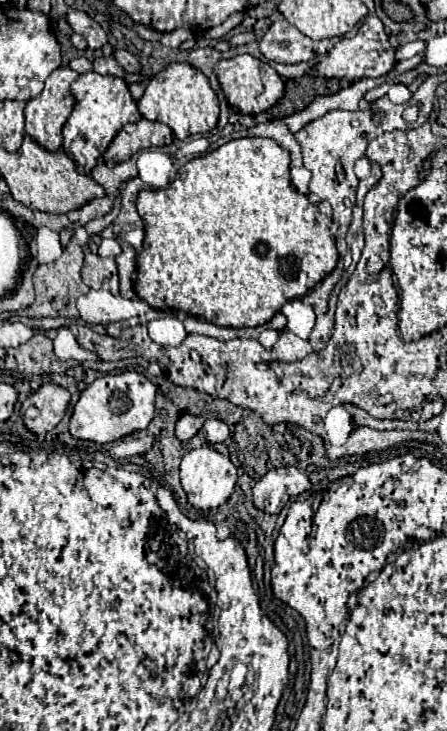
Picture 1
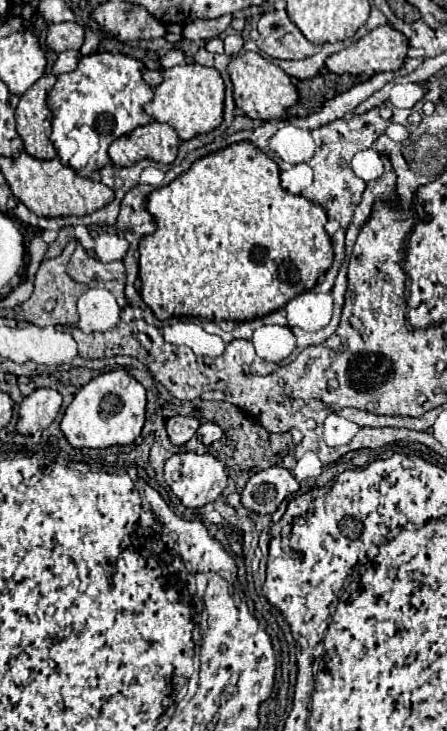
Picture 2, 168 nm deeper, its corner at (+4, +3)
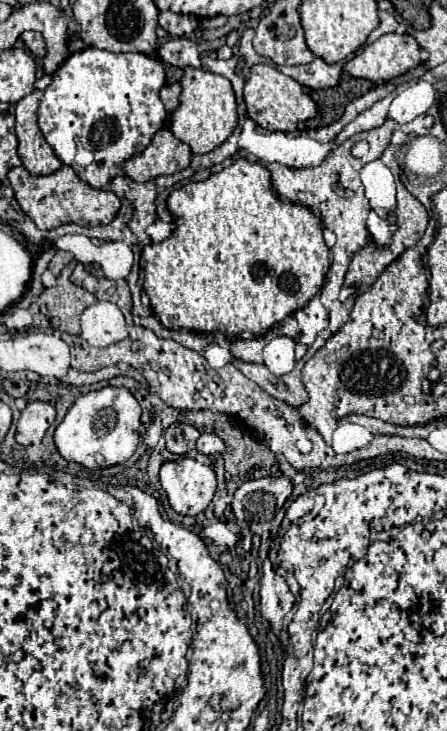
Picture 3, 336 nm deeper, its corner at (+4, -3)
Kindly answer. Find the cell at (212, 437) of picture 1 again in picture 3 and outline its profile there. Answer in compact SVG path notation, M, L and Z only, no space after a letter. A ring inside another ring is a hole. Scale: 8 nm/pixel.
M204 433L198 437L198 445L196 449L204 455L214 455L214 453L222 453L224 451L224 441L218 435L212 433Z

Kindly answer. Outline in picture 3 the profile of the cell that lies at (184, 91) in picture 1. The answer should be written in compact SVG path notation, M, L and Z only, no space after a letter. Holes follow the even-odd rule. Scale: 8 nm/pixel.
M184 67L182 75L182 95L180 107L172 113L172 133L186 145L190 145L194 155L210 153L222 141L226 141L238 125L238 111L236 111L236 95L230 81L222 75Z

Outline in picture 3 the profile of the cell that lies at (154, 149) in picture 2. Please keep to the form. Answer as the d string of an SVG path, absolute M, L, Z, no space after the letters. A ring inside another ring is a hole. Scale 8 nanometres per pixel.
M160 129L144 153L132 157L124 165L124 173L134 181L150 181L160 175L174 175L190 165L192 151L178 141L170 129Z

